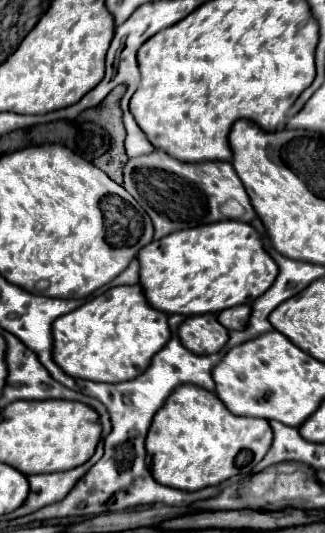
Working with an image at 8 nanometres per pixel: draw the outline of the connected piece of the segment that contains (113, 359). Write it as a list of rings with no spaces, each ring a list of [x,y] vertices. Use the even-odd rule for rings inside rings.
[[[138,284],[116,286],[54,320],[52,358],[74,378],[110,384],[134,380],[150,366],[152,356],[170,340],[166,320],[168,316],[164,312],[150,308]]]

